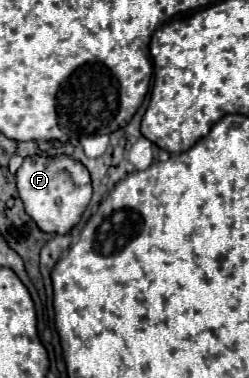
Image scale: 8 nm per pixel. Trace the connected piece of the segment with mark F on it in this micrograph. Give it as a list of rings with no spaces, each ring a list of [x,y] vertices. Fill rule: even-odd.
[[[69,155],[59,157],[27,157],[17,171],[19,197],[25,203],[25,213],[45,233],[67,235],[81,219],[91,199],[91,179],[83,163]],[[59,201],[59,205],[57,205]]]

